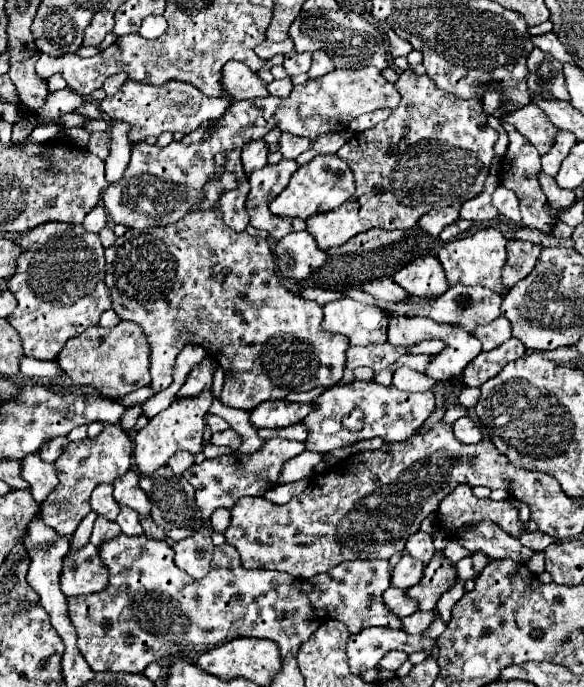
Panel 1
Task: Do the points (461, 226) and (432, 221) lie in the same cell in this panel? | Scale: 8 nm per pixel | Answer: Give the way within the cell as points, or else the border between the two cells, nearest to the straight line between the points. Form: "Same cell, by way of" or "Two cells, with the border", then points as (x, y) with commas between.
Two cells, with the border (439, 237), (439, 234), (443, 231), (443, 228), (446, 228), (449, 224), (453, 224), (453, 222), (456, 222), (459, 219)

